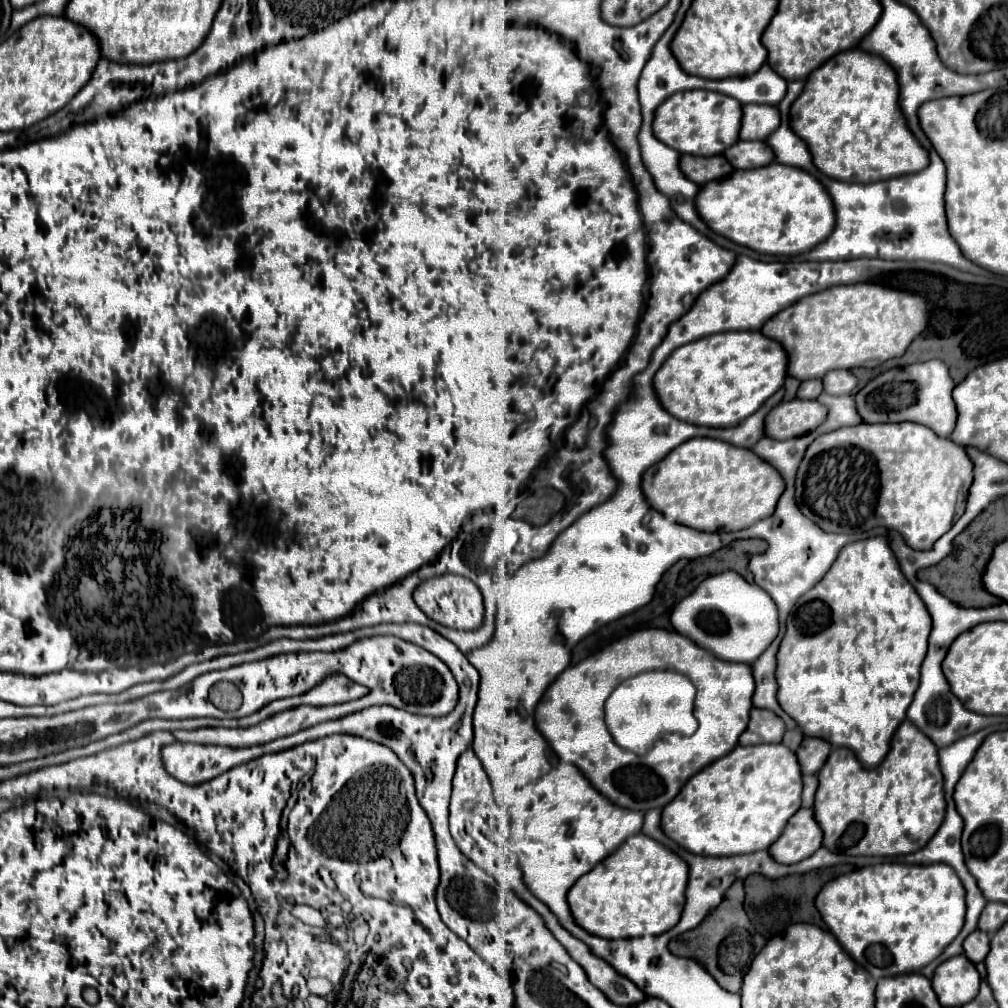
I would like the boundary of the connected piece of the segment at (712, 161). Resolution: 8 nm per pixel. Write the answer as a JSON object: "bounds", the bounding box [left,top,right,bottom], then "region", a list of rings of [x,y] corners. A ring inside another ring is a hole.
{"bounds":[680,155,734,185],"region":[[[680,155],[680,171],[698,185],[704,185],[714,179],[728,177],[734,169],[722,155],[698,157],[698,155]]]}

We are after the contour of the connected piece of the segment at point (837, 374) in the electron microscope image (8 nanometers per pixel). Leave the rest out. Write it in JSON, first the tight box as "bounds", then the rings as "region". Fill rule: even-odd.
{"bounds":[822,371,858,395],"region":[[[830,371],[822,379],[824,393],[828,395],[848,395],[856,387],[858,379],[850,371]]]}

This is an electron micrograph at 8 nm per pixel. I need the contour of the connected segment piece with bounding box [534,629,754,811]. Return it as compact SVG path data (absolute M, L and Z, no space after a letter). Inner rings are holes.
M640 629L582 659L578 665L568 667L568 671L544 691L536 705L534 719L538 731L546 737L556 755L576 765L590 785L608 801L624 809L648 811L668 805L692 775L736 747L740 733L748 725L752 695L754 677L750 665L720 661L678 631ZM652 669L678 671L696 685L694 717L700 727L690 737L666 735L658 739L646 755L638 757L614 743L604 723L604 701L624 679Z

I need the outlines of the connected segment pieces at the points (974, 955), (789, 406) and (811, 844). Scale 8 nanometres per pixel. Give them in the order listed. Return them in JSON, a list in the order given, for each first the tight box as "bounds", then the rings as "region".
[{"bounds":[964,931,990,963],"region":[[[972,931],[966,939],[964,939],[964,955],[972,961],[972,963],[980,963],[986,959],[990,951],[990,937],[984,931]]]},{"bounds":[764,399,826,439],"region":[[[792,399],[774,407],[764,419],[764,433],[770,439],[794,439],[814,431],[824,421],[826,407],[816,401]]]},{"bounds":[768,809,822,865],"region":[[[800,809],[788,821],[780,839],[772,843],[768,853],[780,865],[794,865],[812,855],[822,845],[822,831],[814,821],[812,809]]]}]

